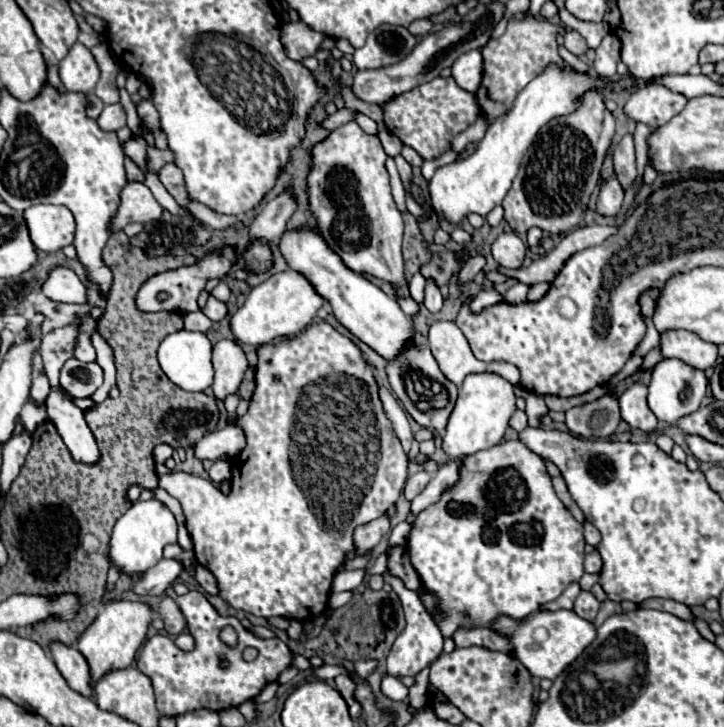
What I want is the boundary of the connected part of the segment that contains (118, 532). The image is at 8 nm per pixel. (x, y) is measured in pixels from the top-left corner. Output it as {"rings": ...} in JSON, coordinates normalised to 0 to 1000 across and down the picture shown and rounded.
{"rings":[[[188,688],[157,724],[157,735],[152,743],[152,773],[155,779],[163,779],[166,787],[191,792],[207,779],[218,776],[224,770],[227,751],[240,748],[243,743],[246,721],[240,707],[218,688]]]}

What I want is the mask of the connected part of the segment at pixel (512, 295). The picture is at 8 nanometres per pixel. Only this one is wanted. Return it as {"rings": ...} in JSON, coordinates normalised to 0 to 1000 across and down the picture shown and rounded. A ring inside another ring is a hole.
{"rings":[[[713,388],[699,404],[696,404],[696,415],[704,415],[704,418],[713,418],[713,415],[724,415],[727,413],[727,404],[729,404],[732,393],[729,391],[721,391],[721,388]]]}

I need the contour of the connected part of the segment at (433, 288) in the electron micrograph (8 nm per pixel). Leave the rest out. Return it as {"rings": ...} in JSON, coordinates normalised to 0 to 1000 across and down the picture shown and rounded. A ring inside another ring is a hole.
{"rings":[[[591,385],[591,388],[588,388],[586,421],[588,421],[594,429],[608,429],[608,426],[610,426],[610,418],[613,418],[613,410],[610,410],[605,393],[602,393],[597,385]]]}

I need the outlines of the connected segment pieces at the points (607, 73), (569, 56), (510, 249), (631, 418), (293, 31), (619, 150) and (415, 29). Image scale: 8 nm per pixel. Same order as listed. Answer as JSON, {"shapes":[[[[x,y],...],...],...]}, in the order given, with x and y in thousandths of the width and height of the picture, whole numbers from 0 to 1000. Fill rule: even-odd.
{"shapes":[[[[843,44],[834,55],[831,63],[826,63],[823,69],[823,80],[820,80],[820,99],[829,107],[848,107],[851,105],[851,91],[856,85],[856,58],[854,52],[848,52],[848,47]]],[[[778,62],[771,65],[771,72],[773,77],[779,80],[779,84],[783,87],[783,89],[786,89],[787,92],[791,92],[802,100],[816,100],[816,92],[802,84],[797,77],[782,69]]],[[[696,319],[680,336],[682,358],[704,371],[715,371],[727,355],[727,336],[710,319]]],[[[876,525],[859,545],[856,545],[856,564],[859,575],[873,586],[890,594],[901,594],[906,589],[906,575],[898,569],[892,556],[892,531],[887,525]]],[[[401,30],[390,39],[390,63],[398,80],[417,83],[425,77],[434,77],[439,72],[442,58],[448,55],[448,47],[439,47],[428,41],[417,30]]],[[[865,184],[848,204],[848,239],[862,261],[867,261],[878,248],[878,217],[873,184]]],[[[572,28],[572,30],[564,36],[564,41],[566,41],[569,47],[575,47],[575,50],[588,50],[588,47],[594,47],[594,41],[597,41],[597,30],[594,30],[594,28]]]]}

